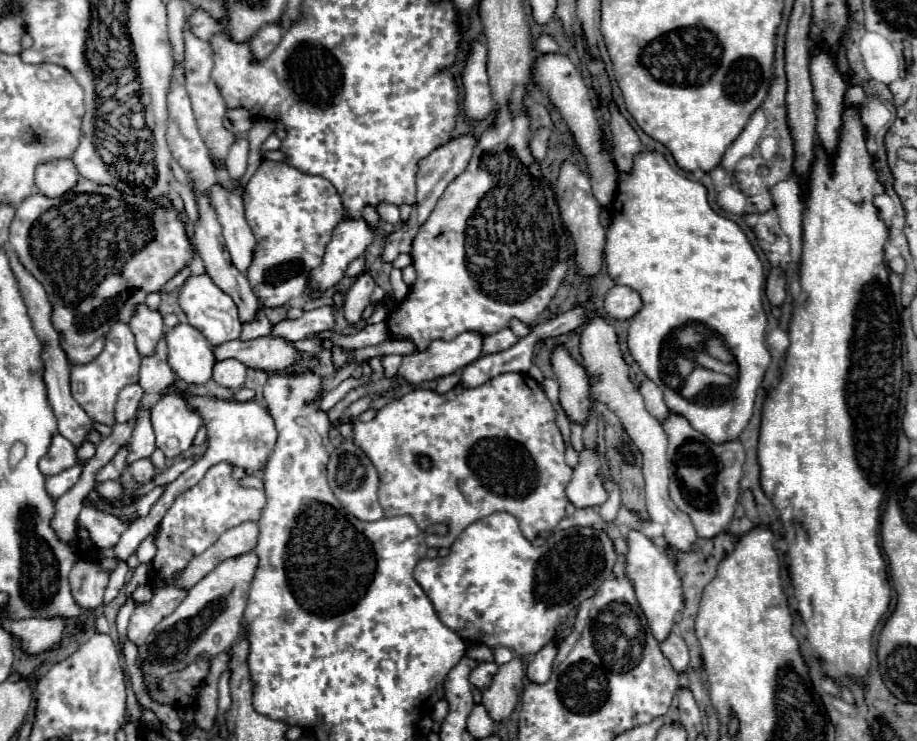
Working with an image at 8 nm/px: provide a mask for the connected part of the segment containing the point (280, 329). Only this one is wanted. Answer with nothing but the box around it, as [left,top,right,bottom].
[268,307,334,341]

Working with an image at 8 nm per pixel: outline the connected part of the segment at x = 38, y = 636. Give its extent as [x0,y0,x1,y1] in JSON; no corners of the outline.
[2,613,64,653]

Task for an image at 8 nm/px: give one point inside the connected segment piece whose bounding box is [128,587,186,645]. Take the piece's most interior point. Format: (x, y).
(145, 617)

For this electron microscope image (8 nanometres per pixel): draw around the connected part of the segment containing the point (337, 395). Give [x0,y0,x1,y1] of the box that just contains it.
[320,377,362,411]

